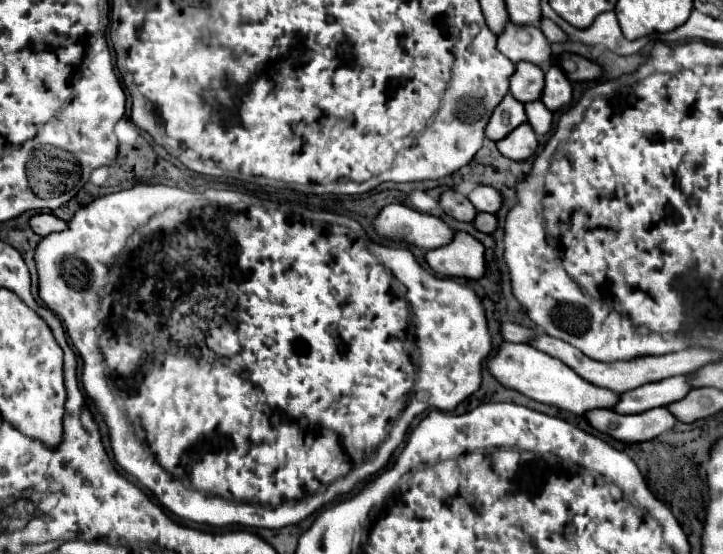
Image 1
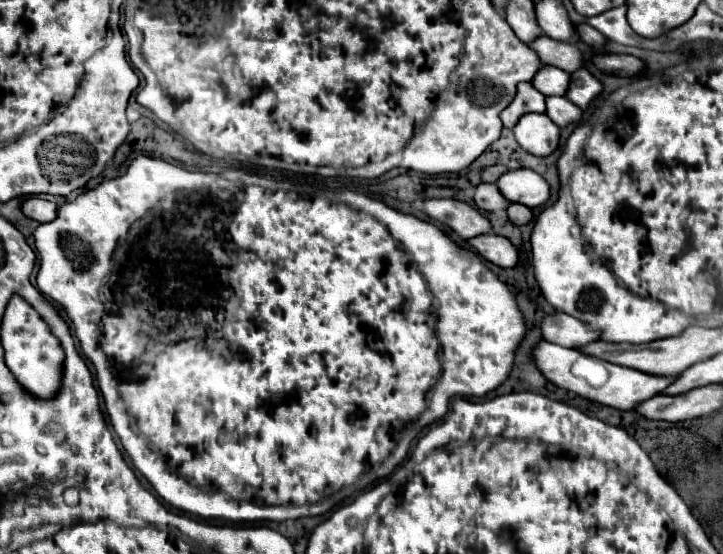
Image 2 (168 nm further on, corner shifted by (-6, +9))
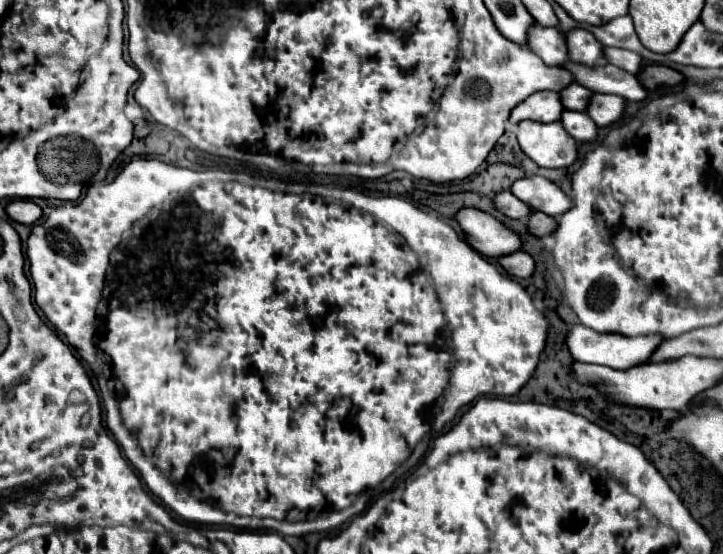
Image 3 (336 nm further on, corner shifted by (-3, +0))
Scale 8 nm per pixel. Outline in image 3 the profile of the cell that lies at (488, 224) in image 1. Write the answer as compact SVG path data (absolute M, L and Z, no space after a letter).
M530 213L530 219L528 219L528 233L536 235L536 237L544 237L544 235L550 235L552 231L556 229L556 221L544 213Z

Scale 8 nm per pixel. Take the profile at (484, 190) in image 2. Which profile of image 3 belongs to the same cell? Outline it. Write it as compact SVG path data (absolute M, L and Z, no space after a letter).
M510 191L496 193L494 207L498 213L502 213L510 219L518 219L518 221L526 221L526 217L530 215L530 207L526 207L522 201L518 201Z

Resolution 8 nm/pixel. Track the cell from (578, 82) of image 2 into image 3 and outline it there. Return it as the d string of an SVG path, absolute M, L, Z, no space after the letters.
M594 93L588 101L586 113L598 127L608 127L616 119L620 119L624 111L624 99L618 95L606 95L606 93Z

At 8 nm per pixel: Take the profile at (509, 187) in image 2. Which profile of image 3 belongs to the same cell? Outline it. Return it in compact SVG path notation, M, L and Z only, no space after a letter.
M540 175L522 177L514 181L510 193L520 201L524 201L532 211L542 211L552 217L562 215L572 205L572 201L562 193L558 185Z

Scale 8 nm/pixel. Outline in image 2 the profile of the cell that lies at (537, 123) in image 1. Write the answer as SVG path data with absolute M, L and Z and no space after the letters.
M549 96L547 98L547 114L549 118L559 126L567 128L569 124L579 124L583 118L583 110L577 108L569 98L559 98L559 96Z

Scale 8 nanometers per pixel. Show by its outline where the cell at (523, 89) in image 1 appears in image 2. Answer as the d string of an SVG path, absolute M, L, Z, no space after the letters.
M545 66L537 76L533 78L533 84L539 88L545 96L565 96L569 88L569 74L555 66Z

